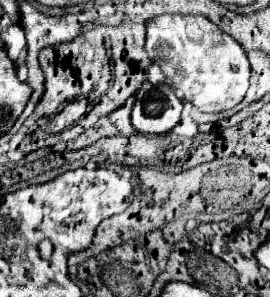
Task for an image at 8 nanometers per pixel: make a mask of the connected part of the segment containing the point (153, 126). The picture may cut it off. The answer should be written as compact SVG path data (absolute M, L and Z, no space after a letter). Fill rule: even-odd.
M144 83L132 109L132 125L142 135L166 135L180 123L182 101L166 85Z

